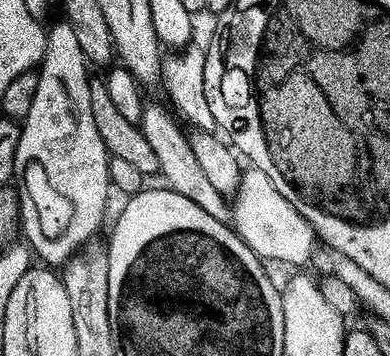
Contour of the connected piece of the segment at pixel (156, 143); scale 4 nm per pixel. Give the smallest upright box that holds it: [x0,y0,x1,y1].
[138,103,231,224]

